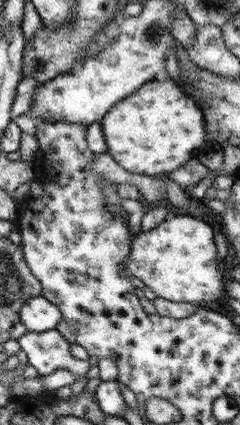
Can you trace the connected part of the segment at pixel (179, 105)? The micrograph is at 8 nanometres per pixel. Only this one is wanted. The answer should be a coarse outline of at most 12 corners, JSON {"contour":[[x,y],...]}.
{"contour":[[145,82],[101,119],[129,173],[179,169],[204,145],[199,107]]}

